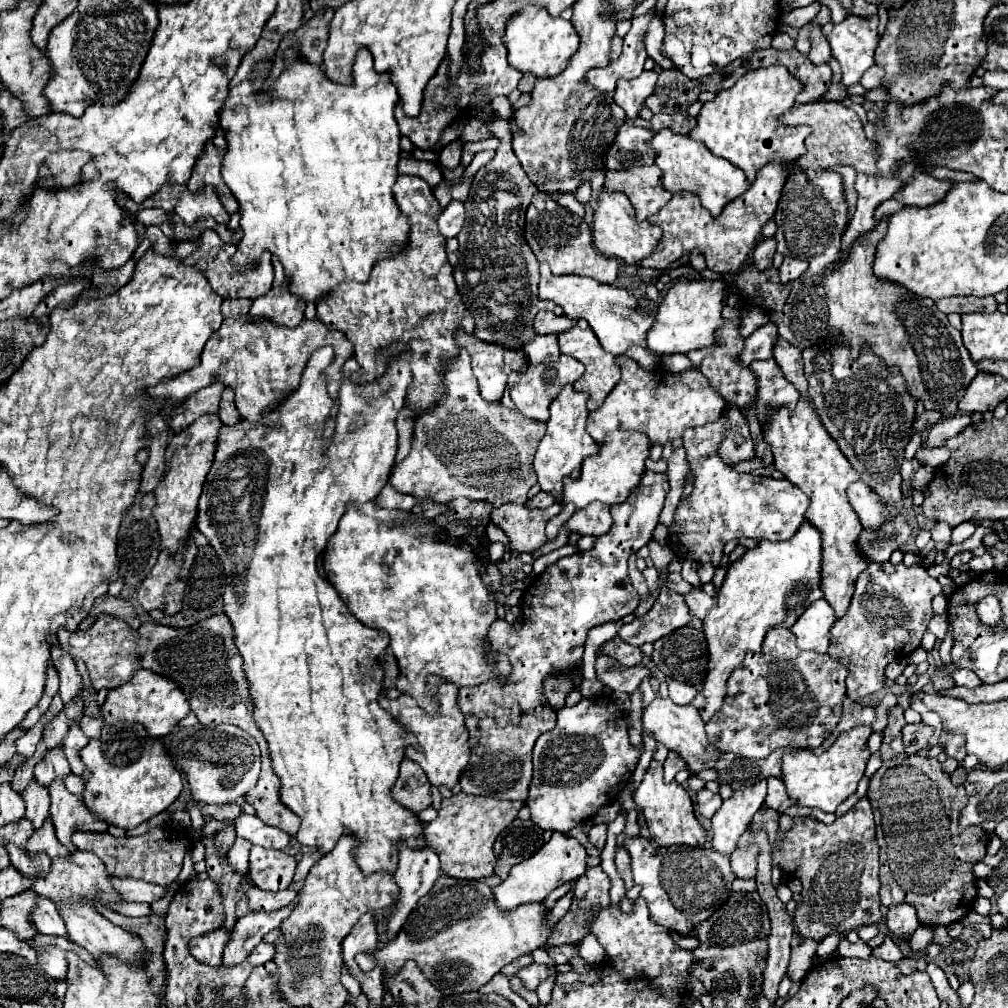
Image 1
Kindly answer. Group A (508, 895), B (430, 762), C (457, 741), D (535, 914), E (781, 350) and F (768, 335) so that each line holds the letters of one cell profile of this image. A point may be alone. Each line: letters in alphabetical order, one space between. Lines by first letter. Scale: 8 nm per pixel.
A
B C
D
E
F

